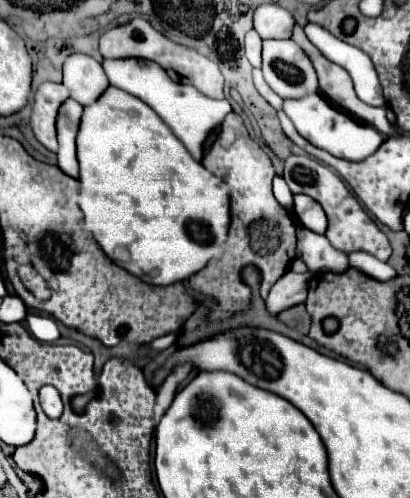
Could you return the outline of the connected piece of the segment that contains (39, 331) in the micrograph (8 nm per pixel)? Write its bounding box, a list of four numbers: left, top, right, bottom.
[26,312,60,342]

